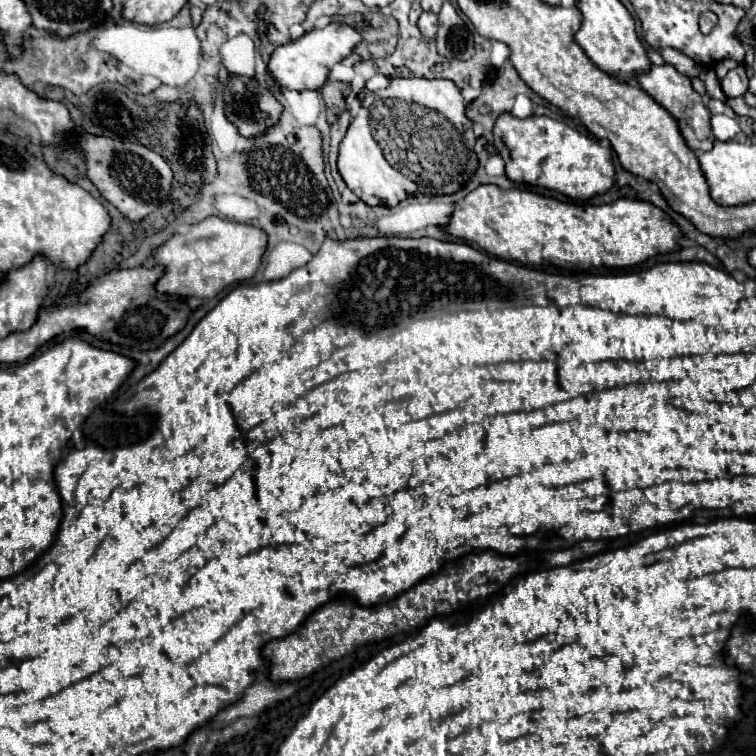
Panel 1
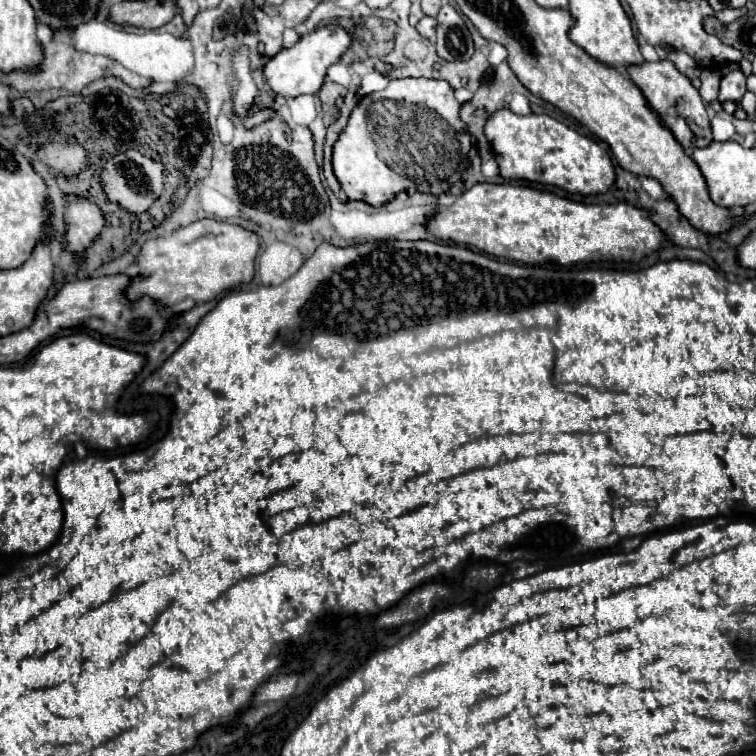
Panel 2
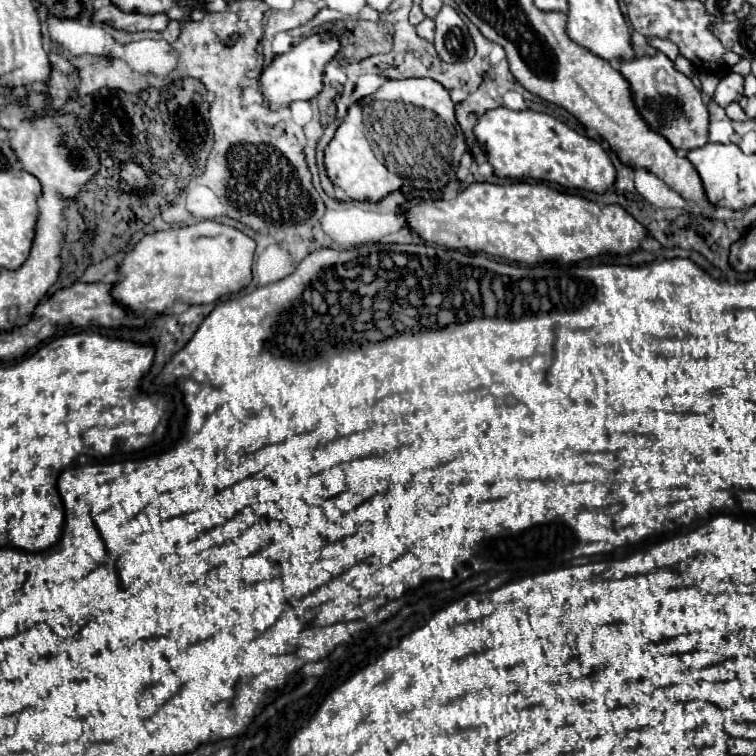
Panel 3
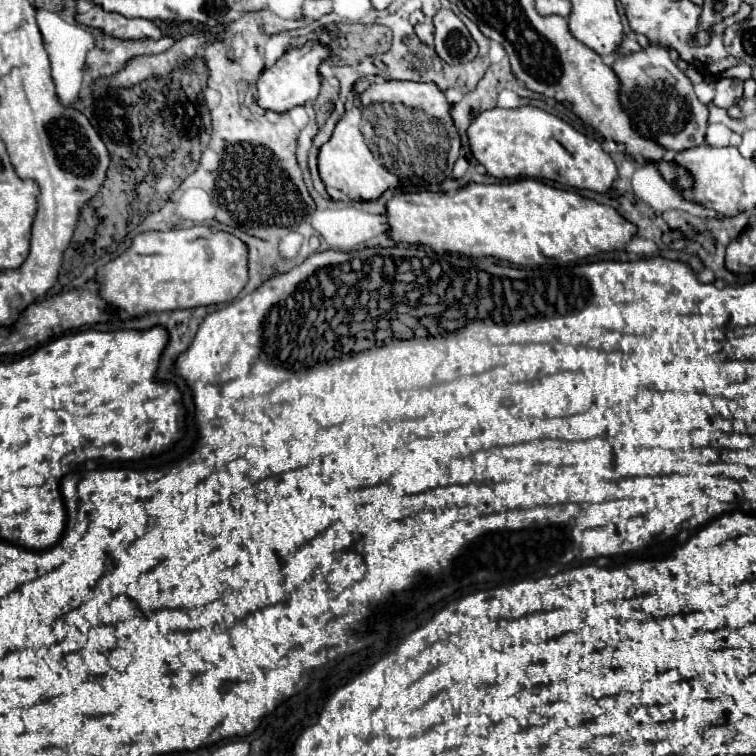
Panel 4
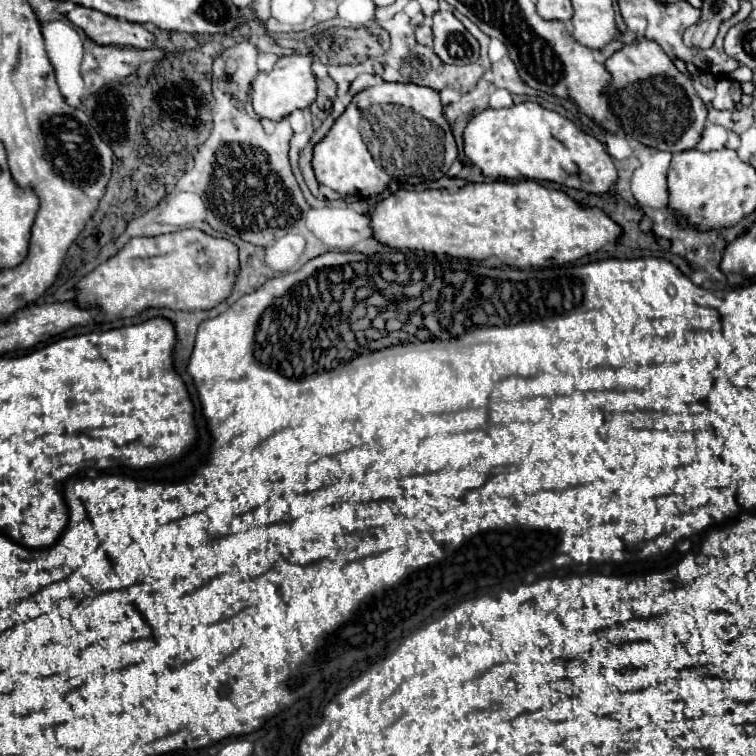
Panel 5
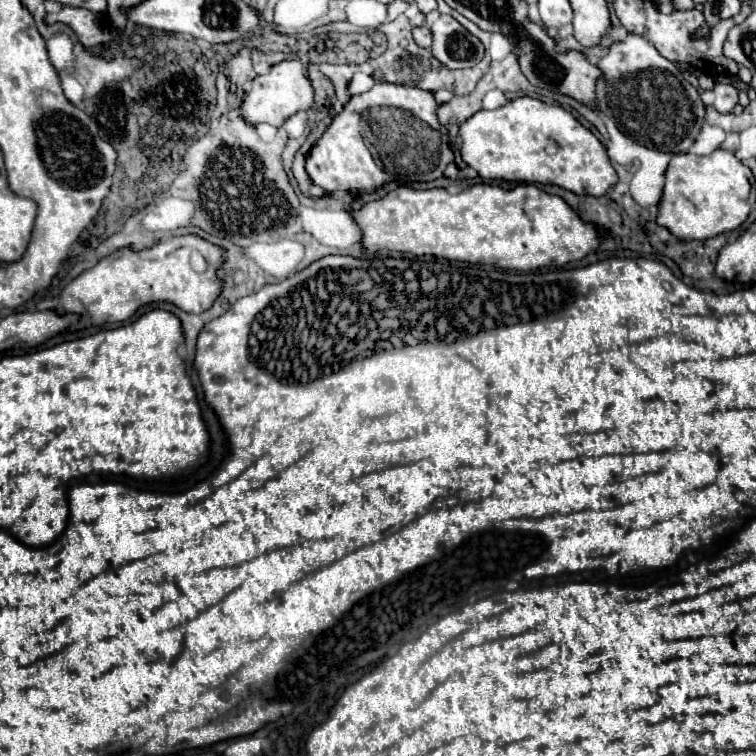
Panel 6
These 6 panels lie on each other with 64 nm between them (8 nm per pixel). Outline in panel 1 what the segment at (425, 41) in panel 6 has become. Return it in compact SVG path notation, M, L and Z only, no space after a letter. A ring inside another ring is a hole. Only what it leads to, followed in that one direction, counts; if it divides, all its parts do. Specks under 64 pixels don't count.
M422 12L420 20L418 20L418 28L424 36L428 38L434 38L436 36L436 30L438 30L438 18L434 12Z

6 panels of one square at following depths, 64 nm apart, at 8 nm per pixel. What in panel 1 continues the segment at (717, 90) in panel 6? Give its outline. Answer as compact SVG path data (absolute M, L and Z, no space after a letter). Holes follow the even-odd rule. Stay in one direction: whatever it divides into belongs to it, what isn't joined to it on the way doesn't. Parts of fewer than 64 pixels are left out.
M740 64L736 68L732 68L724 78L722 78L722 92L724 96L744 96L748 90L748 76L746 76L746 68Z

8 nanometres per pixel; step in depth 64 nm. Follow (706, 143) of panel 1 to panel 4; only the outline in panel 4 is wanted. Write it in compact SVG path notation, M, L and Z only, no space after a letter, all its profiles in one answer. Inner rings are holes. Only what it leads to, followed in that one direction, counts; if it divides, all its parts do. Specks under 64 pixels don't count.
M648 46L642 52L620 56L612 70L620 78L620 102L628 110L640 134L660 142L666 150L682 152L706 142L708 108L698 100L688 76L670 60L662 46Z

